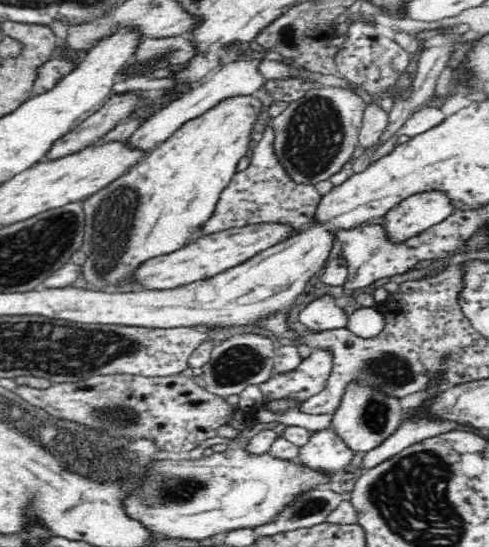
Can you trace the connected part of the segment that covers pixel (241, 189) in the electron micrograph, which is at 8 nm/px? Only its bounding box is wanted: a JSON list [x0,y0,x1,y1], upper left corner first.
[203,120,322,234]

